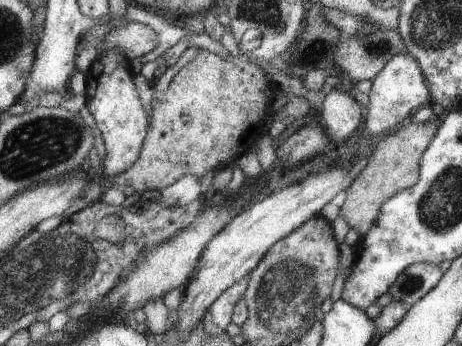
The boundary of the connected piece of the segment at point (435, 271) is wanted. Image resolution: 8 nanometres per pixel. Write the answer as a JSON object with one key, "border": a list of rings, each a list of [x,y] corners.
{"border":[[[427,262],[411,264],[399,274],[387,292],[393,301],[406,305],[408,310],[410,305],[437,285],[442,275],[443,271],[438,265]]]}

